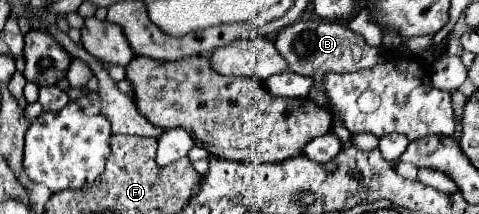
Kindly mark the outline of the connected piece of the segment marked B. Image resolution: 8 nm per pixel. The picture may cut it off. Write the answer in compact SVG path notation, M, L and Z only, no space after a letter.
M304 20L284 28L276 38L276 50L288 62L290 72L314 78L320 78L326 72L350 72L370 68L376 62L382 62L382 52L368 46L356 32L348 30L344 24L326 24L320 20Z

